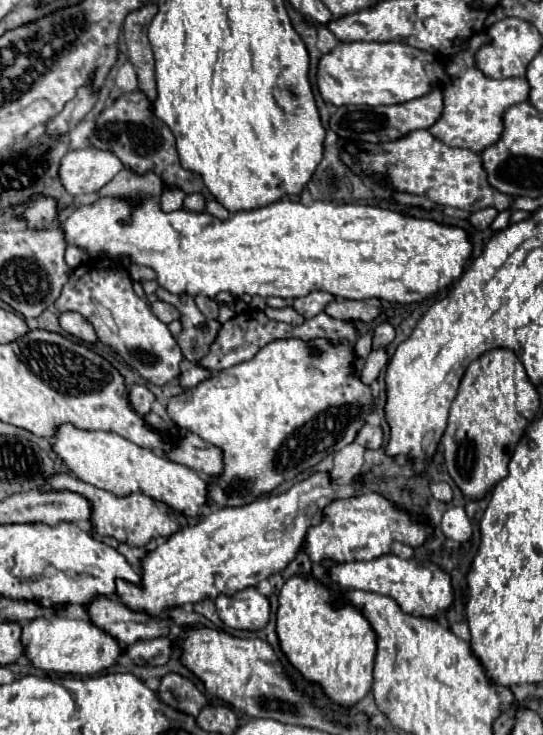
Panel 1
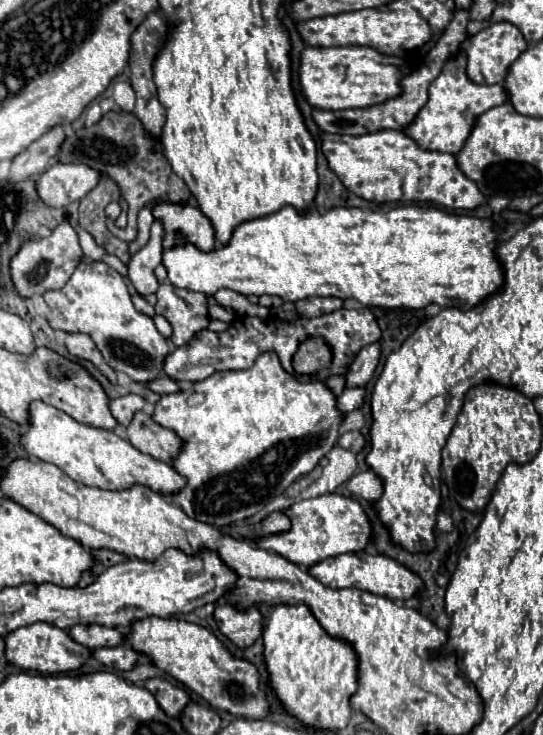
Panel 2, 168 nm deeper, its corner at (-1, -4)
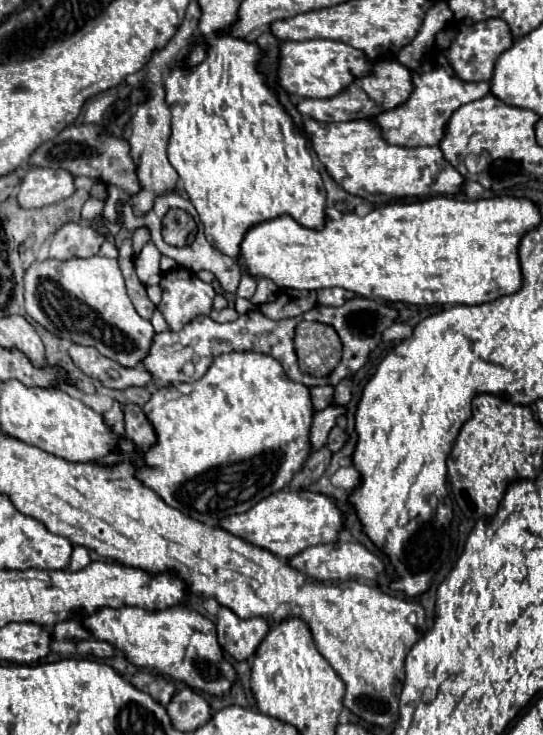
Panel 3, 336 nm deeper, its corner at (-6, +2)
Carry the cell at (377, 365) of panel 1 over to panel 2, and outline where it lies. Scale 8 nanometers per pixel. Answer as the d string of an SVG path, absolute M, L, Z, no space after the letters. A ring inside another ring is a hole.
M354 387L354 389L346 389L340 397L338 397L338 407L342 413L350 413L352 409L356 409L358 405L364 403L364 387Z

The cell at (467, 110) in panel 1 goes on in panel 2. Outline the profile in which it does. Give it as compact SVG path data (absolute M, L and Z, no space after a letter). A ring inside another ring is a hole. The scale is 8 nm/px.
M460 51L458 55L450 57L442 69L442 73L432 81L428 89L428 103L422 107L418 117L412 125L404 129L406 135L414 137L414 141L422 149L442 151L442 153L460 153L464 143L468 141L476 119L492 107L504 105L508 95L500 91L500 85L478 85L468 79L466 75L466 53Z

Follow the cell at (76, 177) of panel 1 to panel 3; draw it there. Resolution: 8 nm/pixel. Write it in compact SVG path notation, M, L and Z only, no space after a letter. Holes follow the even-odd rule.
M29 169L21 175L17 201L23 209L35 209L63 201L75 193L73 175L63 169Z

